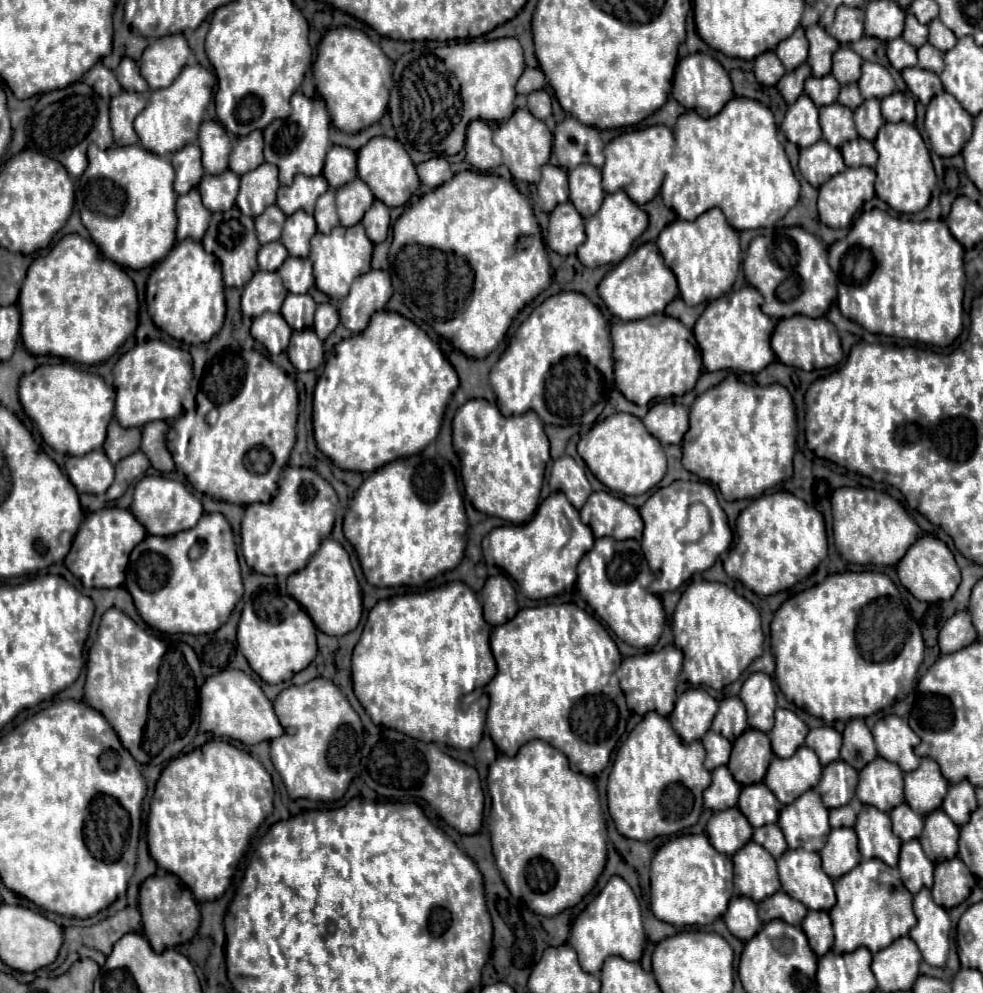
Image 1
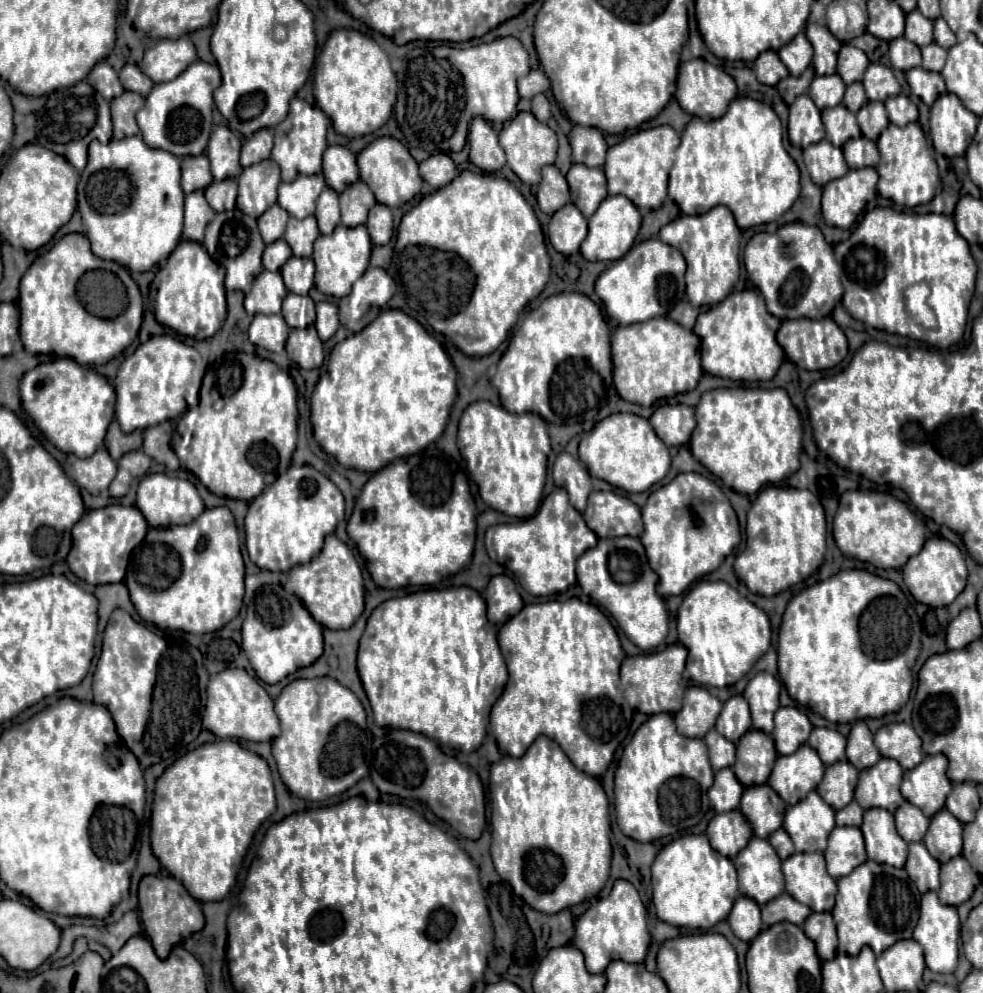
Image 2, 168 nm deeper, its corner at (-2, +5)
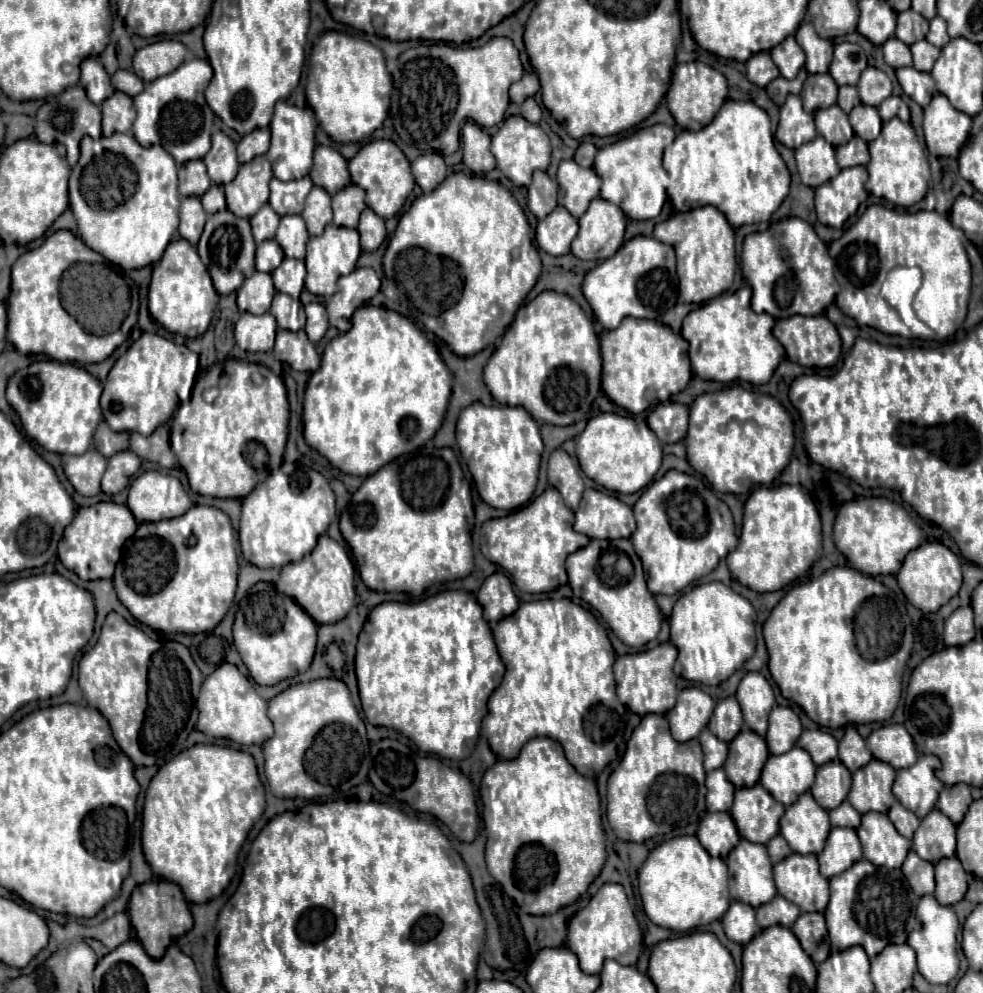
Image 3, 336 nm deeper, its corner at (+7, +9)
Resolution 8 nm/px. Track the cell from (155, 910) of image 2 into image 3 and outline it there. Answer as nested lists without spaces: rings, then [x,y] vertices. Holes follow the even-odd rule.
[[[154,880],[154,882],[136,886],[130,898],[128,914],[130,914],[132,926],[136,928],[140,944],[154,960],[160,960],[164,956],[166,948],[174,942],[174,938],[186,934],[192,928],[192,914],[190,914],[188,902],[182,890],[178,888],[178,884],[168,880]]]

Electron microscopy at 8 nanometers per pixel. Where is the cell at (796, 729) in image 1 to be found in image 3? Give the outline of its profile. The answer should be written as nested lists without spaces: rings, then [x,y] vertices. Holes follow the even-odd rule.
[[[774,706],[770,712],[768,734],[766,734],[766,744],[770,748],[770,754],[788,752],[796,744],[800,734],[802,734],[802,724],[800,718],[794,714],[794,710],[788,706]]]

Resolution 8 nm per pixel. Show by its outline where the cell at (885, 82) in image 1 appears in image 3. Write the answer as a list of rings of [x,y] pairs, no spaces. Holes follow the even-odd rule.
[[[868,66],[858,82],[858,94],[862,104],[870,104],[870,106],[878,106],[882,100],[886,100],[892,94],[892,84],[888,80],[888,76],[878,70]]]

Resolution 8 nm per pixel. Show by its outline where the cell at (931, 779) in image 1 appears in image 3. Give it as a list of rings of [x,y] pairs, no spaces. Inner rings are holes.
[[[920,756],[914,766],[902,768],[896,774],[896,782],[892,786],[894,796],[900,800],[904,808],[910,808],[918,818],[924,818],[938,800],[938,792],[944,788],[936,778],[940,770],[940,760],[936,756]]]

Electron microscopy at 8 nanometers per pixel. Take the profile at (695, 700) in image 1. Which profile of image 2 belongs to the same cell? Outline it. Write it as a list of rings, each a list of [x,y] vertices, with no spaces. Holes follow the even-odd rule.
[[[691,686],[685,690],[683,708],[675,714],[679,734],[689,738],[703,738],[721,712],[721,702],[703,686]]]

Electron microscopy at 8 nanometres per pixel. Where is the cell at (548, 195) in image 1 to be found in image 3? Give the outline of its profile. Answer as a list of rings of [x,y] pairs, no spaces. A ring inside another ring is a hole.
[[[534,172],[534,180],[528,188],[528,208],[538,220],[548,216],[556,208],[556,192],[556,180],[552,180],[546,172]]]

